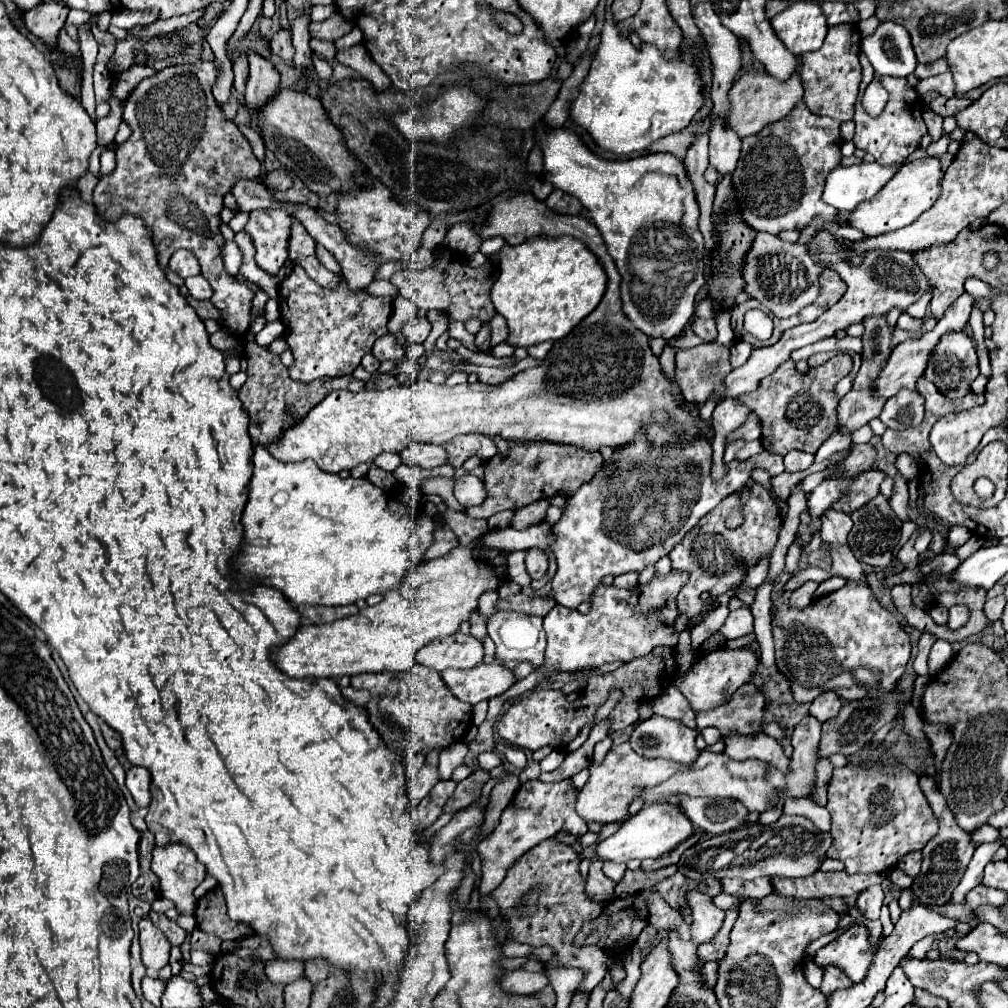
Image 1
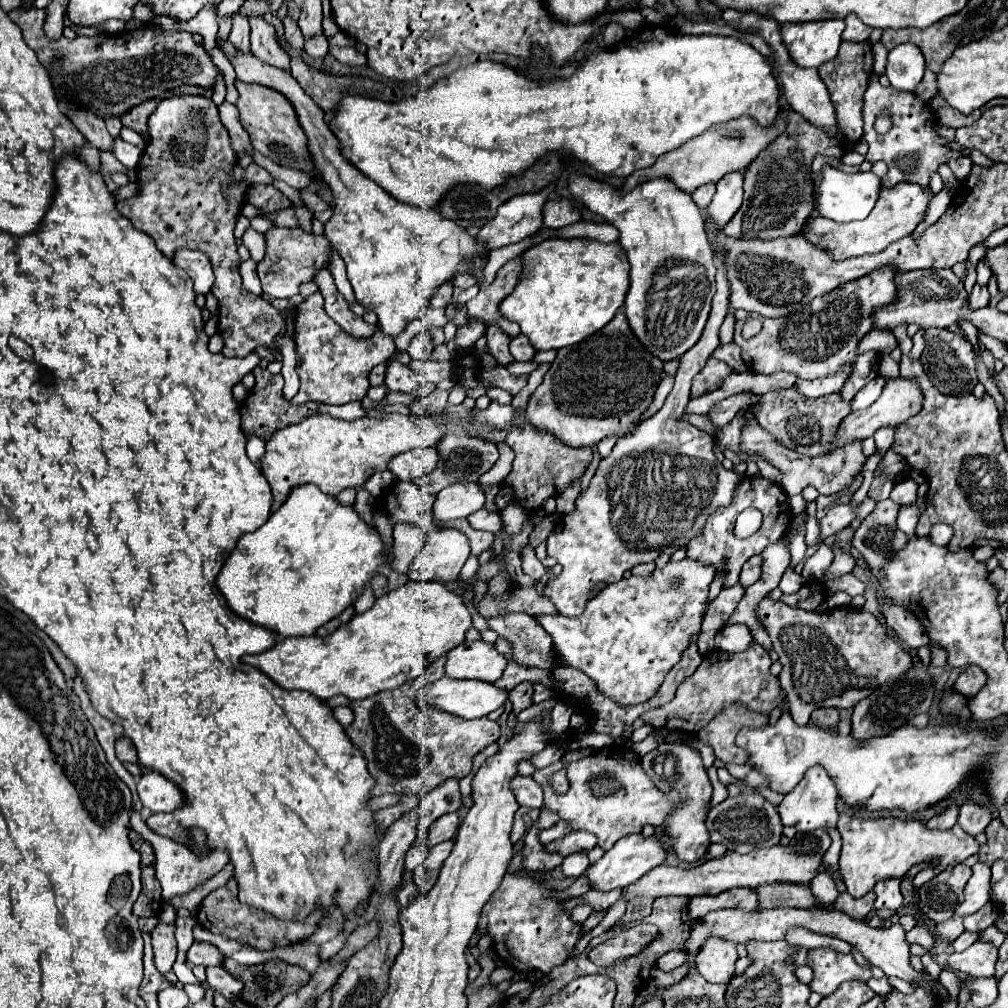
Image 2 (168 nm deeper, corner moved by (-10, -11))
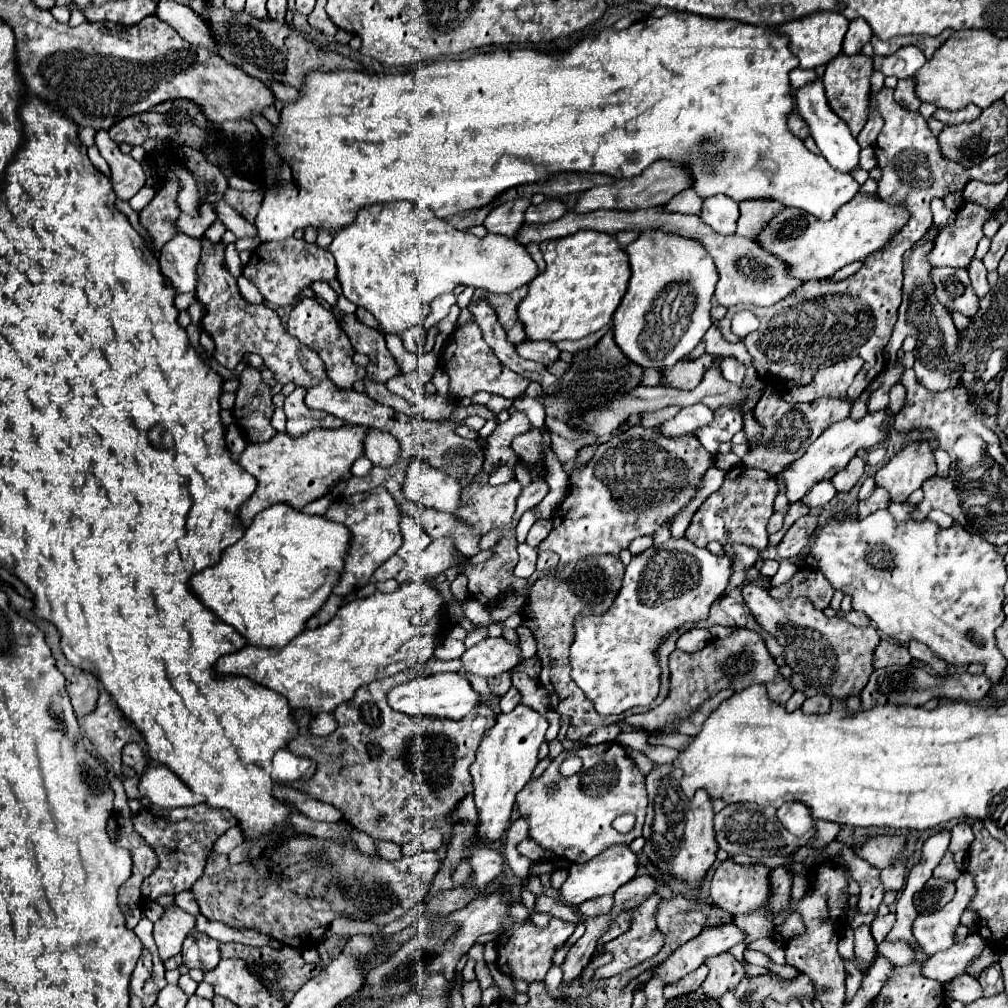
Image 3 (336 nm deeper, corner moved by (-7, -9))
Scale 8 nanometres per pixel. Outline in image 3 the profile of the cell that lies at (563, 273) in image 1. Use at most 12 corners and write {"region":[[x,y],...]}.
{"region":[[613,235],[539,245],[547,269],[517,307],[527,339],[609,325],[631,277]]}

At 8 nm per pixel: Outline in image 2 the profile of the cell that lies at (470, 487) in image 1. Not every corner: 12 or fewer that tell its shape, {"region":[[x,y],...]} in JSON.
{"region":[[478,483],[450,485],[434,501],[434,519],[468,517],[482,509]]}

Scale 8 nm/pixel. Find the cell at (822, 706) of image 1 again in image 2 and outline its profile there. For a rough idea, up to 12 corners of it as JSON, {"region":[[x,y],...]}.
{"region":[[820,707],[812,711],[814,725],[836,729],[840,717],[836,709]]}

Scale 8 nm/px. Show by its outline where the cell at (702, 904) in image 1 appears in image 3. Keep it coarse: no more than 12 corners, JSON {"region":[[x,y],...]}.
{"region":[[729,951],[705,959],[701,991],[719,999],[745,975]]}

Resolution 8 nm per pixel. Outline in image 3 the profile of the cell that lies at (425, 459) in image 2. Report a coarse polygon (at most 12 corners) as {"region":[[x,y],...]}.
{"region":[[385,431],[367,433],[365,457],[391,467],[399,455],[397,439]]}

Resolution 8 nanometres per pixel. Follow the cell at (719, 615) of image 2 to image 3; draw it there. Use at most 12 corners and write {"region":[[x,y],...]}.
{"region":[[741,543],[725,544],[733,561],[730,581],[720,598],[744,583],[759,555]]}

